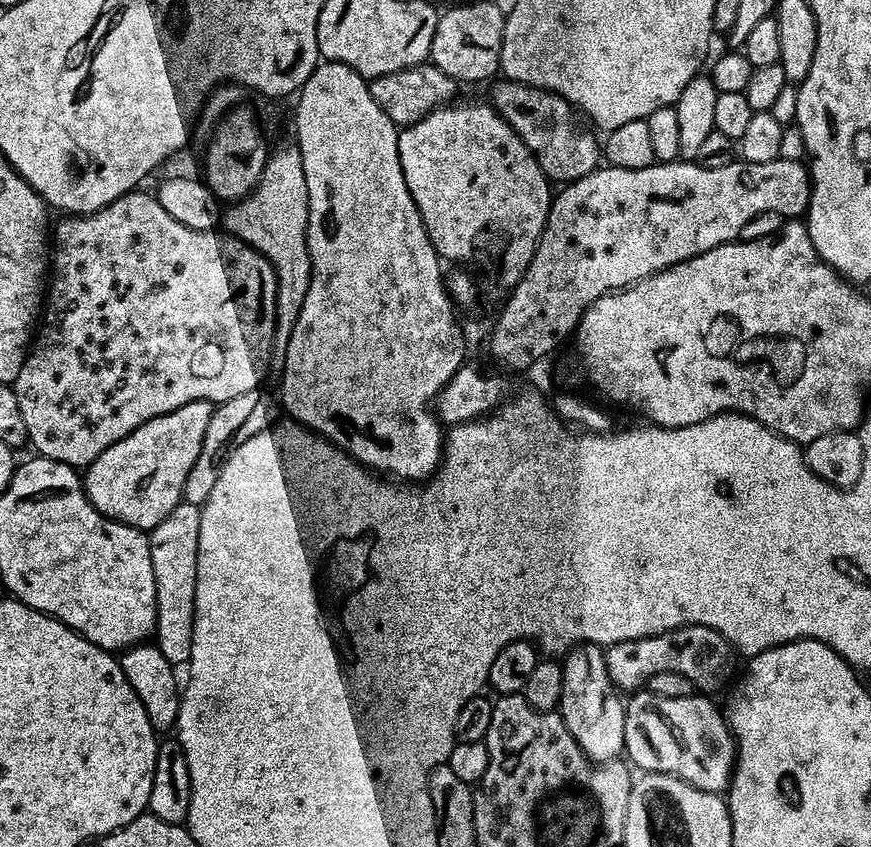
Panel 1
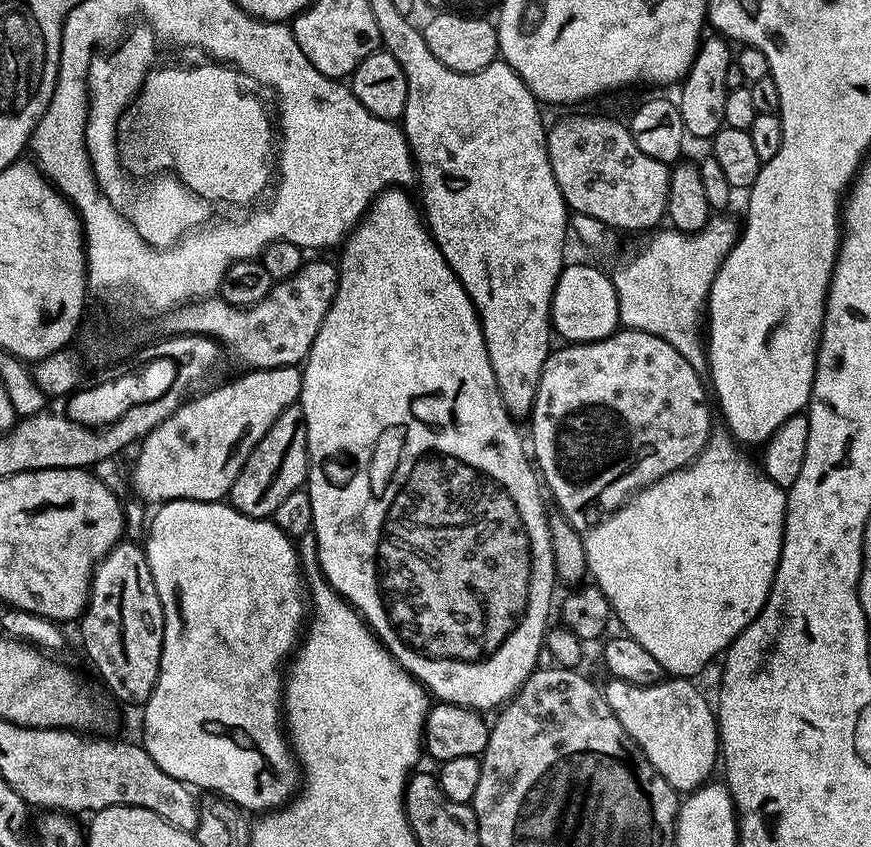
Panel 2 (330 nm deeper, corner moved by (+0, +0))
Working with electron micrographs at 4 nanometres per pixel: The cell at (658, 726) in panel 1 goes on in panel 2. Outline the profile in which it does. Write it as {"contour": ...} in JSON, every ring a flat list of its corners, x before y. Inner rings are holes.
{"contour":[[665,678,654,686,634,686,630,682,609,679,602,691,610,710,614,710,614,718,622,722,626,734,634,738,634,742,646,754,646,758,670,782,670,786,678,794,687,794,704,787,713,779,712,771,718,768,718,729,716,713,710,700,707,700,688,678]]}

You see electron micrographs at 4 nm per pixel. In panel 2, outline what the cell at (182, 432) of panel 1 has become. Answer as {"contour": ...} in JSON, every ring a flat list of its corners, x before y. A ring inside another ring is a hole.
{"contour":[[296,366,254,368,239,374,237,380,228,380,209,392,196,394,201,396,186,399,161,425,139,441,140,453,132,464,132,488,141,501,152,503,152,506,169,500,223,501,231,493,234,478,238,478,254,446,262,442,266,430,274,426,276,419,299,401,302,390,302,372]]}

